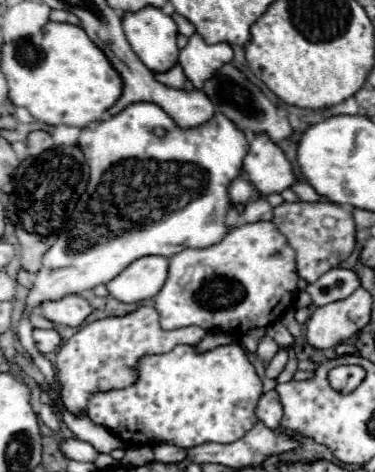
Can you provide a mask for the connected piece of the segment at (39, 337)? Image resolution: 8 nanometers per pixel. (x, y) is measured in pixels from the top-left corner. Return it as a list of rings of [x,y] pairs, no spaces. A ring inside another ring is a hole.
[[[35,329],[35,331],[33,331],[33,339],[35,339],[37,349],[39,349],[41,353],[57,351],[57,347],[61,345],[61,337],[59,337],[59,333],[57,333],[55,329],[49,329],[49,331],[45,331],[45,329]]]

